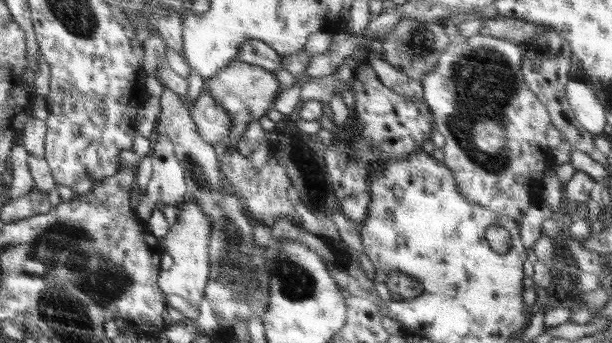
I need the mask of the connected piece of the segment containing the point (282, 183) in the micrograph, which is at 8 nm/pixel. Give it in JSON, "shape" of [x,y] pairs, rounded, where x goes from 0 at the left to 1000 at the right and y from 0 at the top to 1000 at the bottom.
{"shape":[[[374,434],[361,455],[359,493],[382,539],[384,563],[389,566],[400,601],[400,621],[415,644],[430,641],[436,659],[444,662],[456,630],[462,627],[469,630],[467,636],[479,653],[492,659],[489,627],[469,569],[469,554],[477,542],[475,525],[456,469],[446,461],[436,464],[435,478],[420,496],[413,487],[408,455],[397,455],[387,434]]]}

